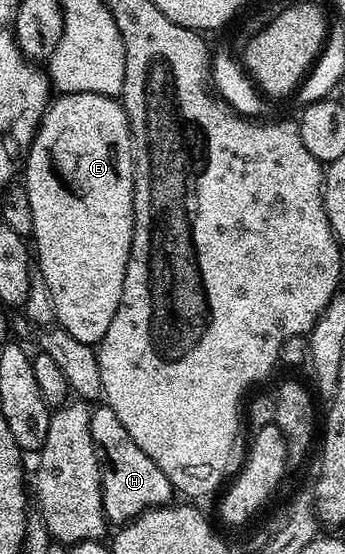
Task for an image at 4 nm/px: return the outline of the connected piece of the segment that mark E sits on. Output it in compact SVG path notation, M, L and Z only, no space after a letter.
M73 91L60 94L59 97L60 99L56 103L54 100L43 112L43 118L25 151L25 159L27 155L25 186L29 205L33 209L33 229L35 230L33 247L37 252L37 271L42 275L47 291L51 294L58 326L71 334L77 341L98 345L105 337L105 333L109 333L109 325L113 325L113 317L121 305L123 286L125 285L125 269L131 252L131 234L135 228L135 152L131 137L131 123L127 120L127 113L123 109L122 102L110 95Z

